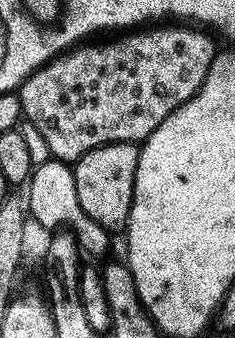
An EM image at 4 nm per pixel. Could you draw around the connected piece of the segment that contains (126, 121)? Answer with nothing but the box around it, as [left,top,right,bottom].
[18,22,217,166]

